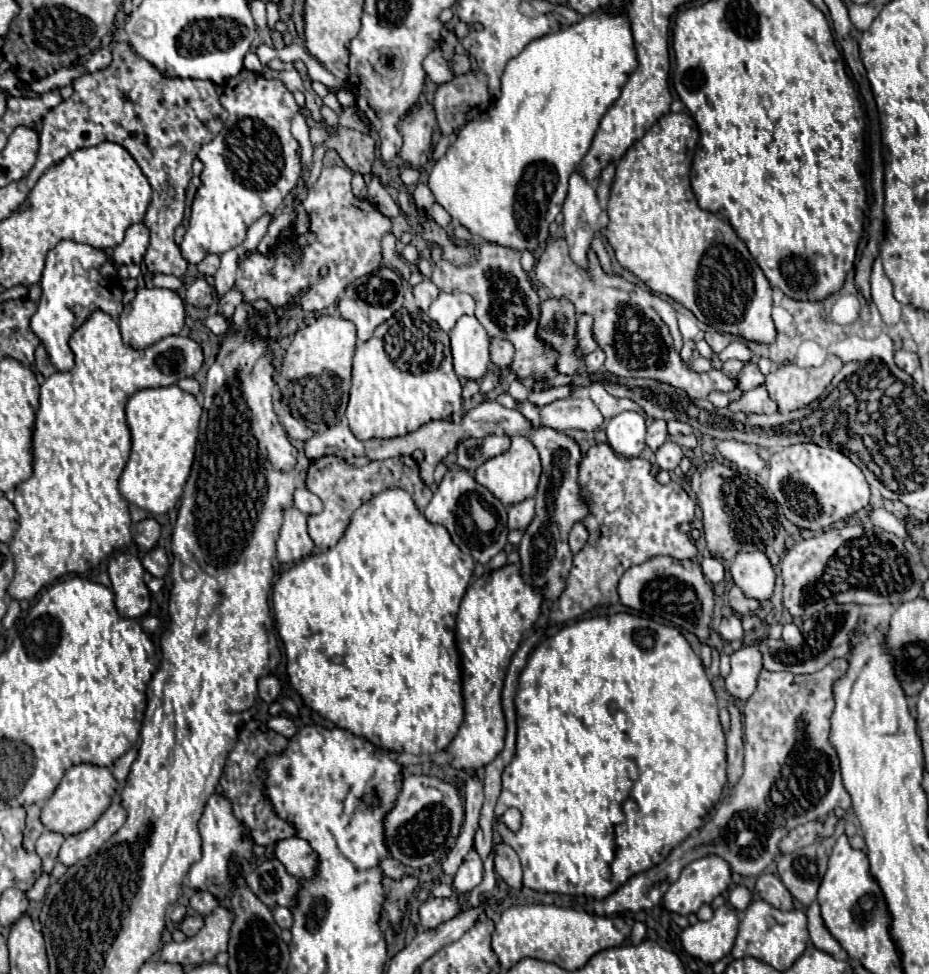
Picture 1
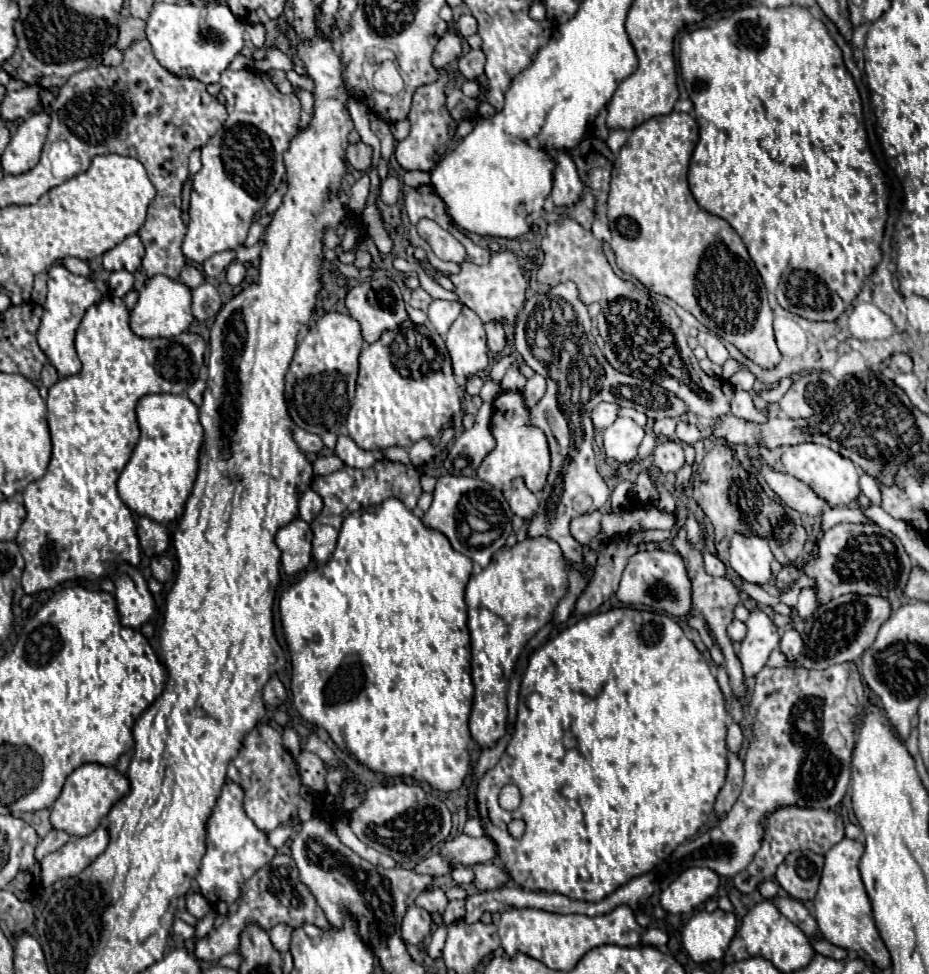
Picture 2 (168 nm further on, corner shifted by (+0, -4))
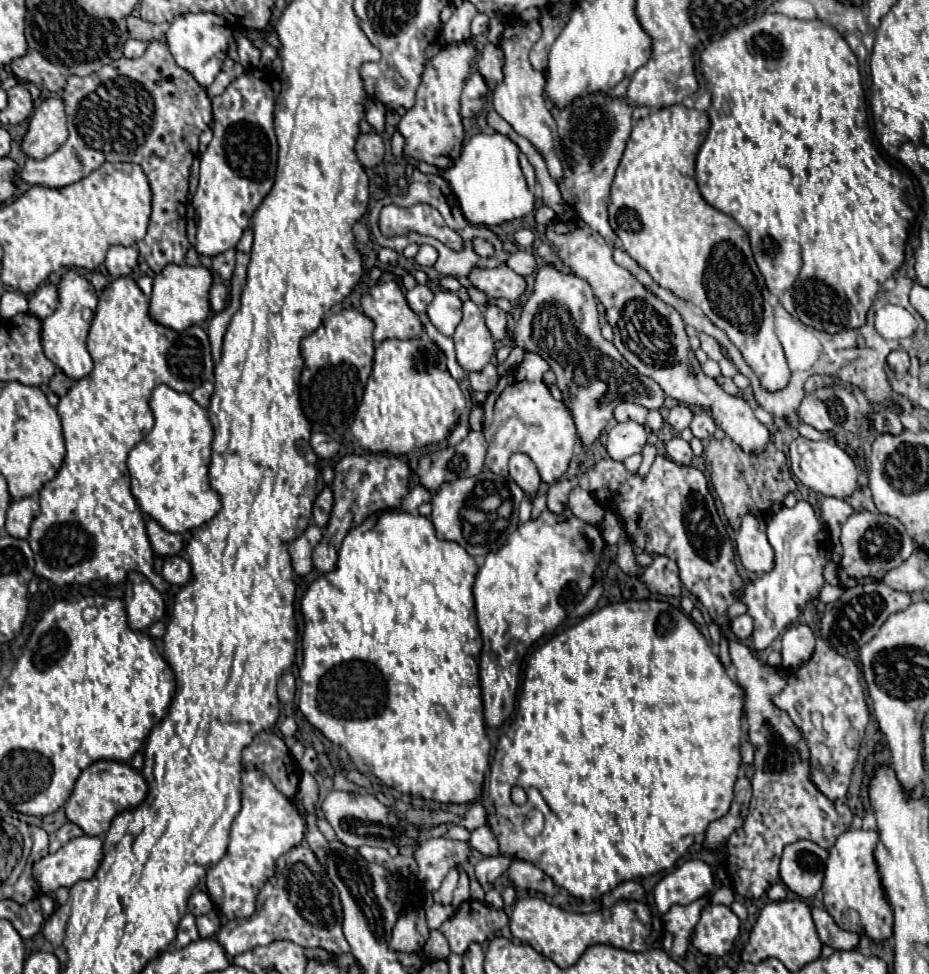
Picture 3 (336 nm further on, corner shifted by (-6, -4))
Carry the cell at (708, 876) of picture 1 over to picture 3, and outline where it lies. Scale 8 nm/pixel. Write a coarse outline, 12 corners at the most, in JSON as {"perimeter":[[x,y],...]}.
{"perimeter":[[692,859],[654,887],[660,913],[714,889],[704,861]]}

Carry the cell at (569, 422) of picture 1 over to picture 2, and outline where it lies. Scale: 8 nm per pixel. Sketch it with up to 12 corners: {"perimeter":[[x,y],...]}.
{"perimeter":[[600,403],[592,411],[596,429],[618,419],[618,403]]}

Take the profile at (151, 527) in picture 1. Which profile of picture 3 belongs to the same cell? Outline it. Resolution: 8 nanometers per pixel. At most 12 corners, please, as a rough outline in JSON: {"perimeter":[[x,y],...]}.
{"perimeter":[[154,519],[146,533],[156,555],[176,555],[184,547],[180,533],[162,529]]}

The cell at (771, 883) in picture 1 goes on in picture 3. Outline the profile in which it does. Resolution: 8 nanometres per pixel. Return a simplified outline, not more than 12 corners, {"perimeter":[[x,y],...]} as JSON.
{"perimeter":[[812,907],[818,937],[832,949],[852,951],[858,935],[842,931],[826,909]]}

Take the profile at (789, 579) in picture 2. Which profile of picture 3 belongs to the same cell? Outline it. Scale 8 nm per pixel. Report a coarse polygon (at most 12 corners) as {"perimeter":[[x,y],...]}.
{"perimeter":[[798,501],[770,519],[770,573],[746,583],[756,651],[818,597],[828,529]]}

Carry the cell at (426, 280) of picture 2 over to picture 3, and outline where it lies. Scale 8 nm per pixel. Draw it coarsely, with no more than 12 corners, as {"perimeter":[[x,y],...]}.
{"perimeter":[[464,301],[452,339],[458,365],[480,371],[494,357],[482,309]]}

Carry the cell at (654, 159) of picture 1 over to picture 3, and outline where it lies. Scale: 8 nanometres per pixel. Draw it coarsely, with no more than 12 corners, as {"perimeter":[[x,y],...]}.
{"perimeter":[[708,113],[632,129],[610,227],[700,307],[762,387],[788,385],[748,235],[694,163]]}

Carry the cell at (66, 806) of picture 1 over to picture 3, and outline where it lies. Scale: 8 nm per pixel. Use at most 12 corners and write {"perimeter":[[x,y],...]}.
{"perimeter":[[126,763],[86,767],[64,805],[86,835],[144,801],[148,785]]}

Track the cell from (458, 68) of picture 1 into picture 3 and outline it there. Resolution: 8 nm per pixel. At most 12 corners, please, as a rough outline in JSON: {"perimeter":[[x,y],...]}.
{"perimeter":[[486,43],[476,69],[486,83],[502,79],[502,51]]}

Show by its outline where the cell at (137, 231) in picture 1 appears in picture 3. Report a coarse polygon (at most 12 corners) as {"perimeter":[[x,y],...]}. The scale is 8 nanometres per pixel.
{"perimeter":[[114,245],[106,255],[112,277],[138,267],[138,249]]}

